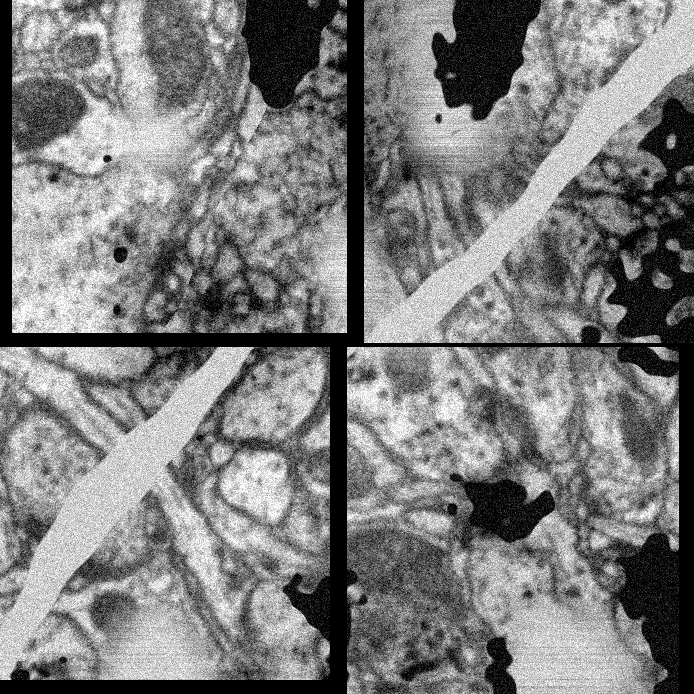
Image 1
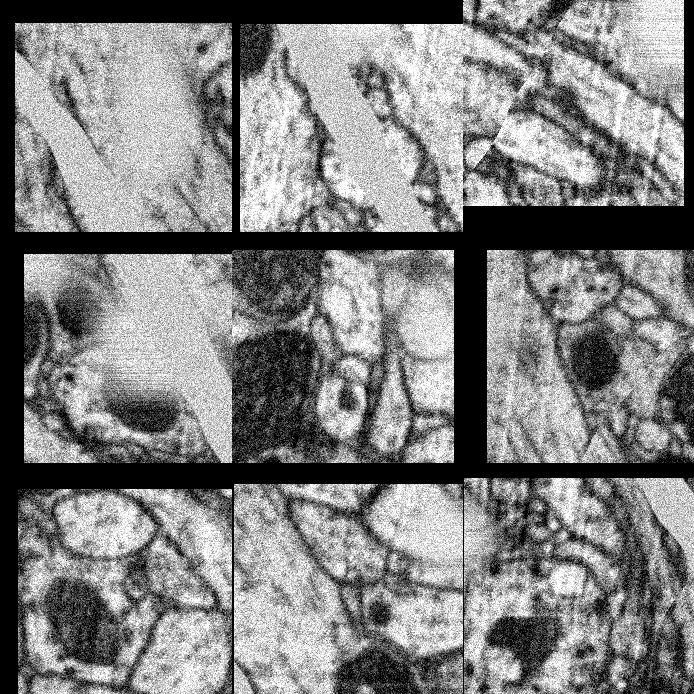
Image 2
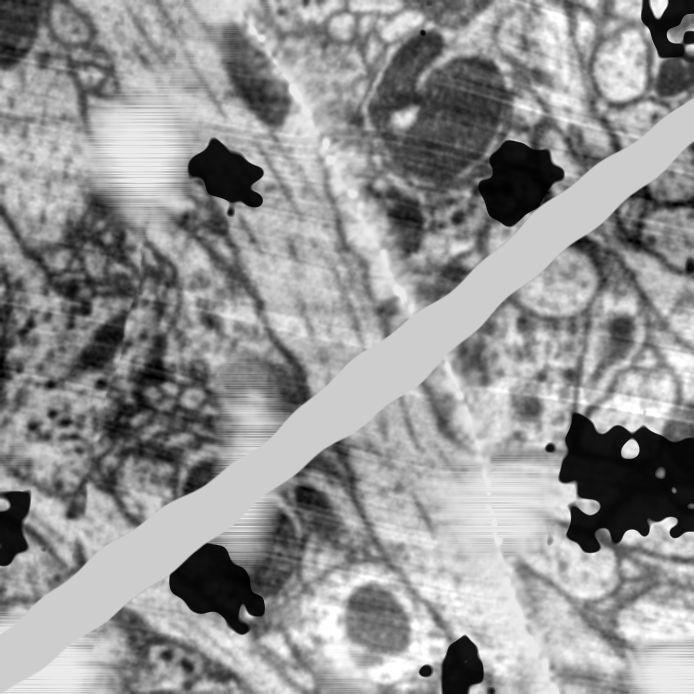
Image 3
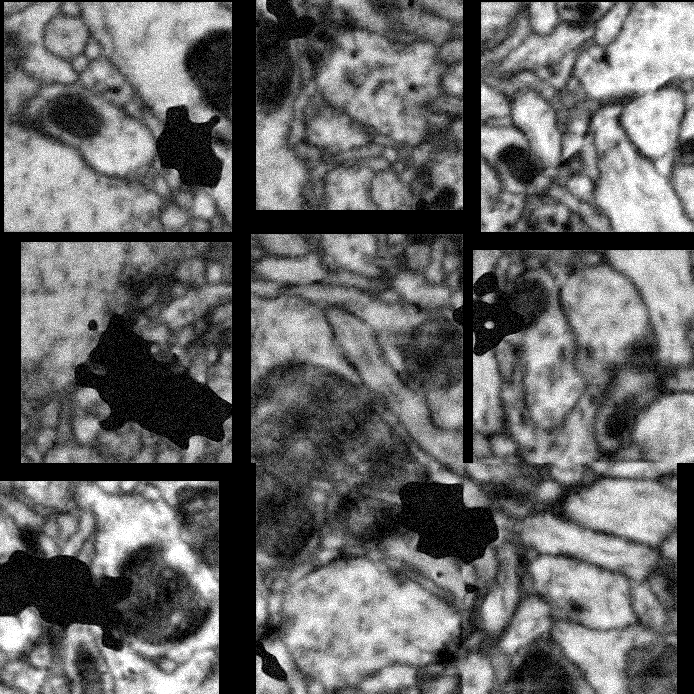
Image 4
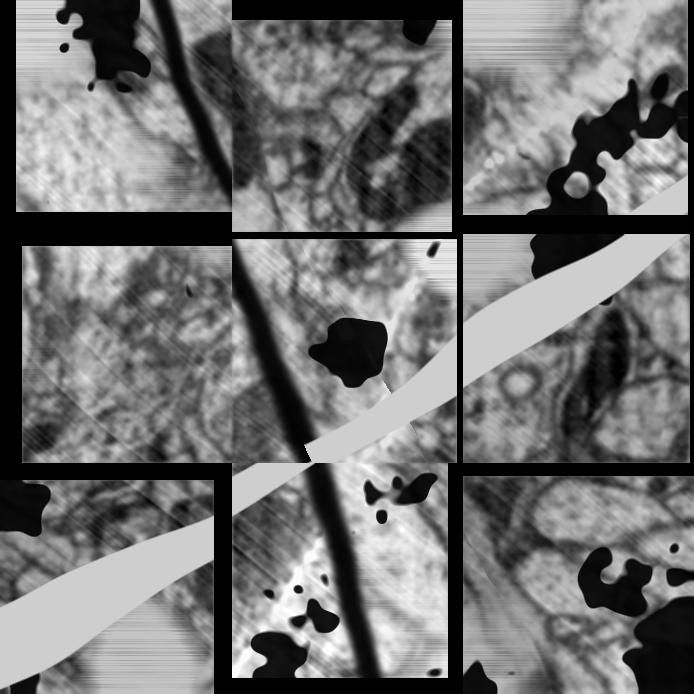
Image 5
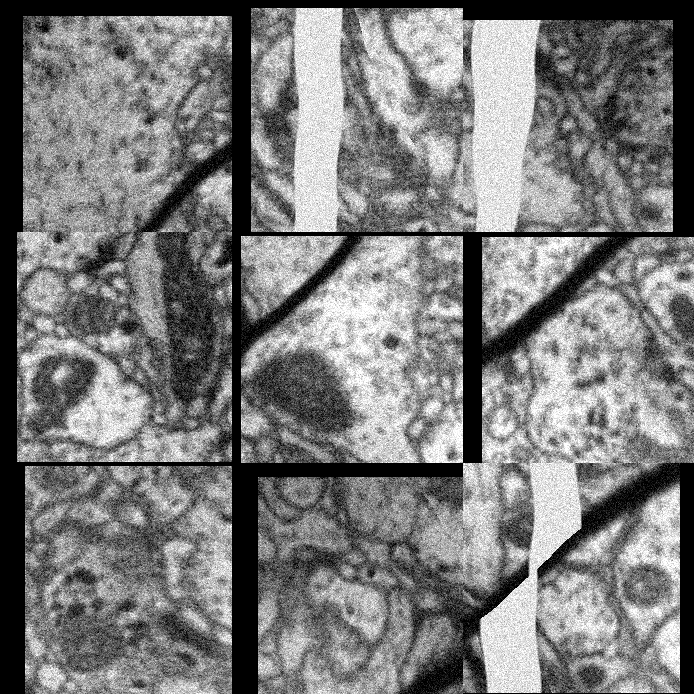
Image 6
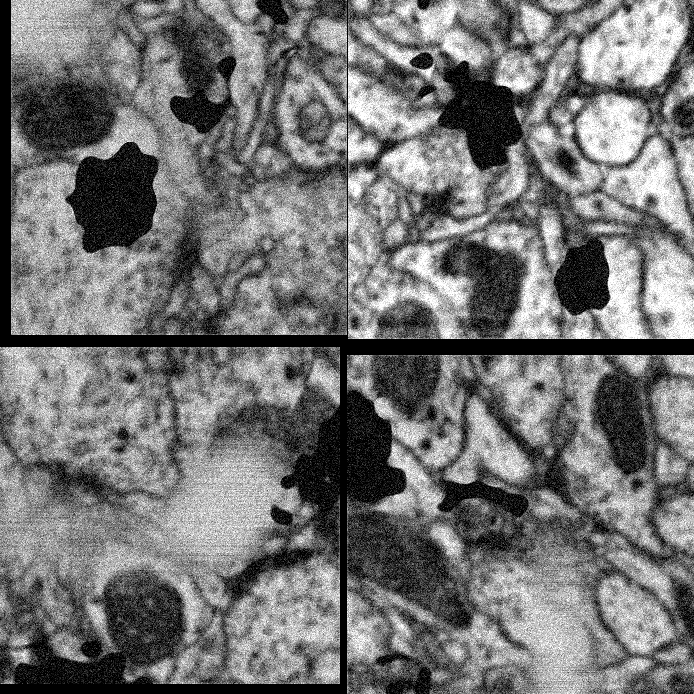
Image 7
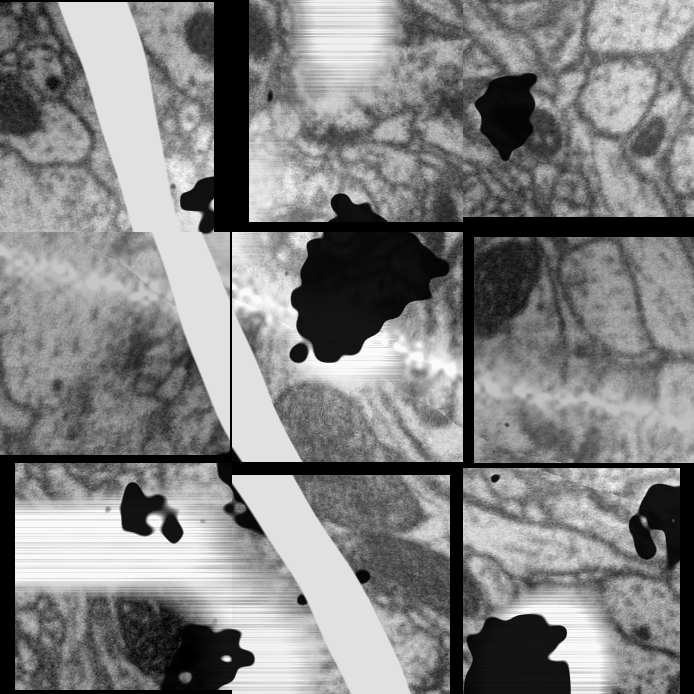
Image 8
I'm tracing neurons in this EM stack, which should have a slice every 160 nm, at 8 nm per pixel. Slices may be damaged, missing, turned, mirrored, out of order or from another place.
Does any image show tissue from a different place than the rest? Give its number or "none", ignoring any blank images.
none

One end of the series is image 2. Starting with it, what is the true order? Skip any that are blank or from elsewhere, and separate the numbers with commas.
2, 3, 5, 4, 8, 7, 1, 6

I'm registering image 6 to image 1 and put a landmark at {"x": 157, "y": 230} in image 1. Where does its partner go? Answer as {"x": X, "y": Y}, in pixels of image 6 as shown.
{"x": 193, "y": 51}

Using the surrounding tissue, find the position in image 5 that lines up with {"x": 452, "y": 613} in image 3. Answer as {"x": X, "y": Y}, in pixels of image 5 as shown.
{"x": 407, "y": 611}

